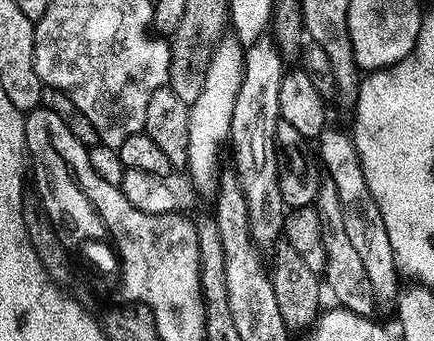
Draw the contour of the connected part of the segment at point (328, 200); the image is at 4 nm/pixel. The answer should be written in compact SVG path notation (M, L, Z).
M327 177L322 178L315 206L323 225L323 245L327 253L323 283L328 294L330 291L337 298L336 306L338 308L356 315L372 316L375 292L371 285L371 277L367 277L367 269L363 265L359 253L355 250L355 245L351 245L347 225L343 222L343 205L339 205L339 189L335 189L335 181L331 181Z

